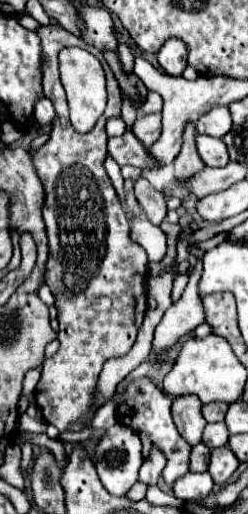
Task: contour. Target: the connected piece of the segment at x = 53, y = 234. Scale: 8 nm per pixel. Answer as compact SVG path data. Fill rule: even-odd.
M60 24L38 26L36 34L42 44L44 96L52 100L56 110L50 138L32 154L32 164L46 192L42 214L46 222L50 256L44 278L56 298L60 348L44 362L42 378L36 388L38 392L35 392L35 403L48 424L56 426L60 432L68 432L74 424L92 424L96 414L94 392L104 362L128 354L136 342L146 304L140 306L134 300L134 274L136 292L146 292L148 260L146 252L130 238L130 220L104 170L104 160L108 156L108 136L104 124L110 116L120 114L122 104L116 76L100 50L84 44ZM64 46L80 46L88 52L96 52L96 58L105 71L108 93L106 110L96 126L86 134L78 134L70 124L67 97L58 74L58 52Z

